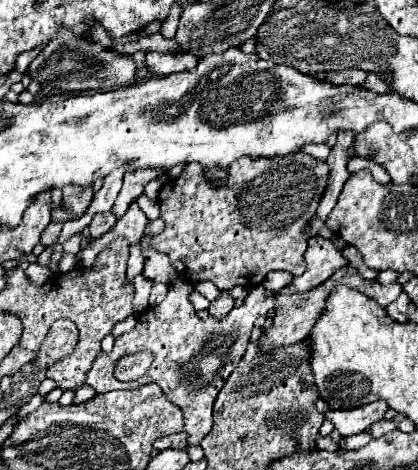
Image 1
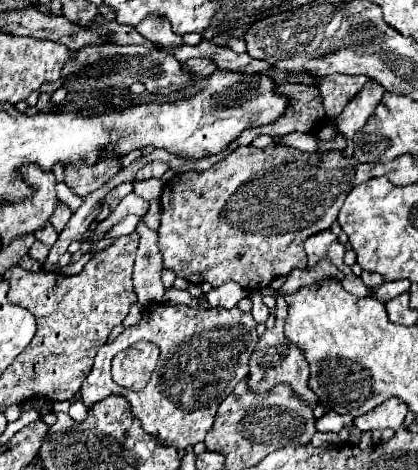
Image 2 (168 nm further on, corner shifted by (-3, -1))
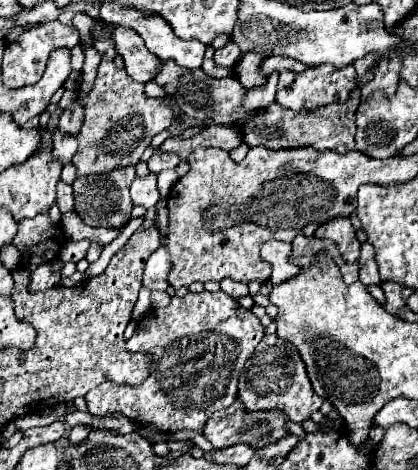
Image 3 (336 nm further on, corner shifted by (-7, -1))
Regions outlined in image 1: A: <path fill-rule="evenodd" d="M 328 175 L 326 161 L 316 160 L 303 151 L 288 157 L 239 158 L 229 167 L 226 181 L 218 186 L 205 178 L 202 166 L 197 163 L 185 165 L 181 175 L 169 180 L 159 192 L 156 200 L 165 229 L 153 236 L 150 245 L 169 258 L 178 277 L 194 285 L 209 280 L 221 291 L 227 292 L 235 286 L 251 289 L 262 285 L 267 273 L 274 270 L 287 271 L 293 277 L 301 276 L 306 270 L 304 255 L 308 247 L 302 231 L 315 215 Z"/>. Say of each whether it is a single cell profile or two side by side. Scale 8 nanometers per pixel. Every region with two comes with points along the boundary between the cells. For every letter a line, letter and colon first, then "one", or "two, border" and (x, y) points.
A: one

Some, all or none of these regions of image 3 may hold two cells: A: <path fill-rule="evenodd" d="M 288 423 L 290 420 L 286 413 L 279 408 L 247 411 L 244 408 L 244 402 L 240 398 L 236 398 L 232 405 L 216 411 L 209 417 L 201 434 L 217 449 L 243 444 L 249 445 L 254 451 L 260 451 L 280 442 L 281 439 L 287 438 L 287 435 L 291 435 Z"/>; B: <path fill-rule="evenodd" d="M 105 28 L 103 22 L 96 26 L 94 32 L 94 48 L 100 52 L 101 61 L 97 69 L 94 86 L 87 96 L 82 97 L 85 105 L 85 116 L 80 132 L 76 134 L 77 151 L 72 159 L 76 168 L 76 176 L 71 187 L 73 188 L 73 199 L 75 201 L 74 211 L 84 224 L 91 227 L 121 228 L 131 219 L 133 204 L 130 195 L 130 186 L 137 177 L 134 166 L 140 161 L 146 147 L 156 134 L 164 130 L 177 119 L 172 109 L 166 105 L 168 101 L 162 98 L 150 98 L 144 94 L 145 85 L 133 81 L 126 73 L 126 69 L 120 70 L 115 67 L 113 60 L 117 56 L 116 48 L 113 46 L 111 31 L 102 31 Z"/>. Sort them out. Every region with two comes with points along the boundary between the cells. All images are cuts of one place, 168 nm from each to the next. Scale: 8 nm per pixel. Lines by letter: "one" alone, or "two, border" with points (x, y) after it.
A: one
B: two, border (133, 166), (126, 165), (106, 173), (93, 173), (77, 178)

